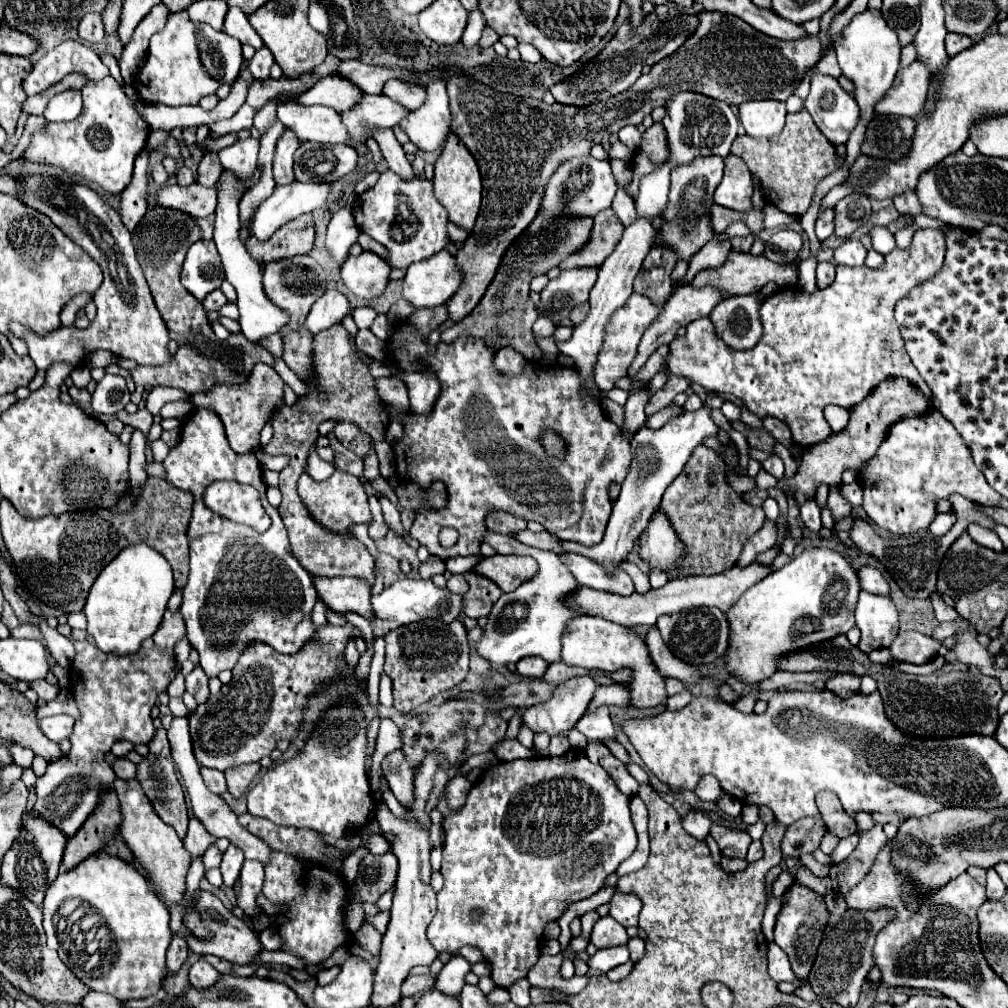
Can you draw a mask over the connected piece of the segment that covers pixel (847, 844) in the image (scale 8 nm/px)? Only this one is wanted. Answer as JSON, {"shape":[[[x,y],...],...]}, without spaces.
{"shape":[[[853,834],[853,836],[841,840],[841,842],[837,844],[837,848],[831,852],[831,860],[833,860],[833,864],[839,864],[843,858],[847,858],[847,856],[855,850],[857,842],[859,842],[859,836],[857,836],[857,834]]]}

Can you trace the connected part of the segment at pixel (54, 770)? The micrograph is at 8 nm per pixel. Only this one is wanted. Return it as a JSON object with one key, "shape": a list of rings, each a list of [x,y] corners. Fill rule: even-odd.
{"shape":[[[167,610],[163,616],[163,624],[151,638],[151,644],[147,638],[135,654],[127,654],[127,656],[105,654],[87,640],[73,640],[75,658],[71,664],[71,690],[73,690],[73,698],[77,702],[81,716],[75,722],[73,736],[69,738],[71,740],[69,754],[65,758],[51,762],[47,766],[47,772],[37,780],[37,784],[35,784],[37,802],[33,806],[39,816],[43,816],[47,822],[57,826],[67,836],[73,836],[83,826],[87,816],[91,816],[91,812],[95,812],[99,798],[111,790],[111,784],[117,778],[113,768],[107,766],[107,762],[105,762],[105,752],[111,750],[113,742],[129,740],[133,744],[147,744],[153,738],[155,726],[153,726],[153,718],[151,718],[151,708],[157,702],[157,692],[165,690],[169,686],[169,682],[175,678],[175,642],[181,638],[185,638],[183,616],[179,610],[175,610],[175,612]]]}

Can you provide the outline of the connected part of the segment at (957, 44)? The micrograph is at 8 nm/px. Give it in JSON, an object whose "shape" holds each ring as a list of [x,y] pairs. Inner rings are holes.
{"shape":[[[947,34],[947,54],[955,56],[959,50],[965,50],[973,46],[973,40],[967,36],[959,36],[959,34]]]}

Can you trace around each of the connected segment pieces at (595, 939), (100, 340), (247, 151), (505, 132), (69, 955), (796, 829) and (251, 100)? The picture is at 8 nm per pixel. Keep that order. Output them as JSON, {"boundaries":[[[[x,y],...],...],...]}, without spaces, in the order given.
{"boundaries":[[[[605,916],[601,918],[595,926],[593,926],[593,932],[591,932],[591,942],[597,946],[597,948],[611,948],[611,946],[621,946],[621,944],[627,944],[629,936],[625,932],[625,928],[613,920],[611,916]]],[[[41,174],[17,176],[17,180],[27,186],[27,194],[21,196],[21,200],[39,210],[41,214],[49,216],[57,228],[61,228],[101,266],[105,276],[103,284],[93,294],[93,302],[97,304],[97,316],[85,330],[79,330],[75,326],[61,326],[55,332],[49,332],[47,336],[39,336],[33,332],[25,336],[25,344],[35,366],[41,370],[47,370],[53,362],[71,362],[79,366],[95,350],[109,350],[119,358],[135,360],[139,366],[169,364],[169,332],[151,298],[149,286],[135,258],[131,232],[123,226],[119,214],[87,186],[73,188],[55,182],[51,176]]],[[[247,138],[247,140],[237,140],[233,146],[223,148],[217,152],[221,158],[221,164],[225,170],[231,170],[235,174],[247,176],[249,170],[255,168],[257,164],[257,154],[259,154],[259,140],[257,138]]],[[[701,12],[697,32],[693,32],[677,52],[657,62],[651,72],[641,76],[629,90],[609,100],[589,104],[587,108],[563,106],[557,102],[547,104],[533,98],[493,96],[491,88],[463,76],[453,76],[447,82],[451,132],[459,136],[479,164],[483,204],[469,238],[455,256],[463,280],[455,296],[447,302],[449,320],[463,320],[463,316],[479,304],[495,276],[503,252],[537,216],[543,188],[551,172],[555,172],[563,160],[589,154],[591,146],[601,144],[603,134],[617,134],[627,124],[641,124],[643,116],[651,114],[655,106],[663,106],[671,92],[701,92],[729,106],[767,98],[785,102],[793,96],[805,72],[821,60],[821,54],[823,46],[819,34],[783,42],[757,32],[735,16]]],[[[89,856],[79,866],[55,878],[43,902],[43,928],[47,946],[57,950],[59,958],[89,988],[115,996],[117,1000],[147,998],[159,992],[165,978],[165,952],[171,940],[169,910],[155,894],[151,882],[135,866],[115,856]]],[[[803,818],[787,828],[785,838],[781,842],[781,850],[785,856],[791,858],[811,854],[819,848],[819,842],[825,836],[825,832],[827,828],[821,818]]],[[[303,74],[297,80],[291,78],[265,78],[265,80],[253,80],[249,90],[247,90],[247,104],[251,108],[261,108],[267,100],[271,100],[273,96],[281,94],[281,92],[305,92],[307,88],[311,88],[311,84],[315,82],[313,74]]]]}

